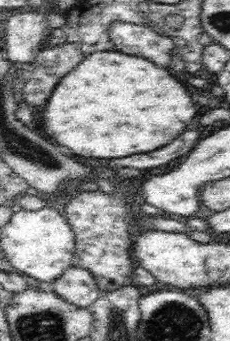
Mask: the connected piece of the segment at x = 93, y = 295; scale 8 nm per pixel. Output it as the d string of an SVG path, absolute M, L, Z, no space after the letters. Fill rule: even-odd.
M73 265L53 281L53 291L65 301L83 308L90 307L101 294L89 270Z

